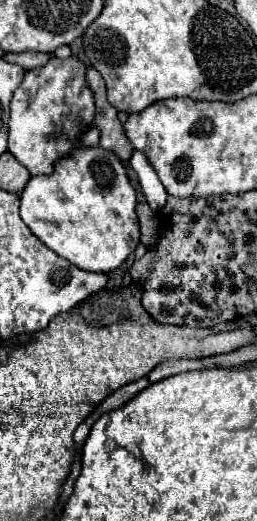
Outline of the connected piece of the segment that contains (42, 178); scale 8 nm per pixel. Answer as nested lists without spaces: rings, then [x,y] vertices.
[[[78,147],[68,157],[62,157],[54,163],[54,171],[50,175],[38,175],[28,181],[24,191],[20,193],[20,217],[28,225],[28,229],[52,251],[60,257],[68,259],[76,267],[84,271],[110,273],[118,269],[130,253],[140,243],[140,227],[136,217],[136,191],[130,185],[124,163],[114,151],[104,147]]]

